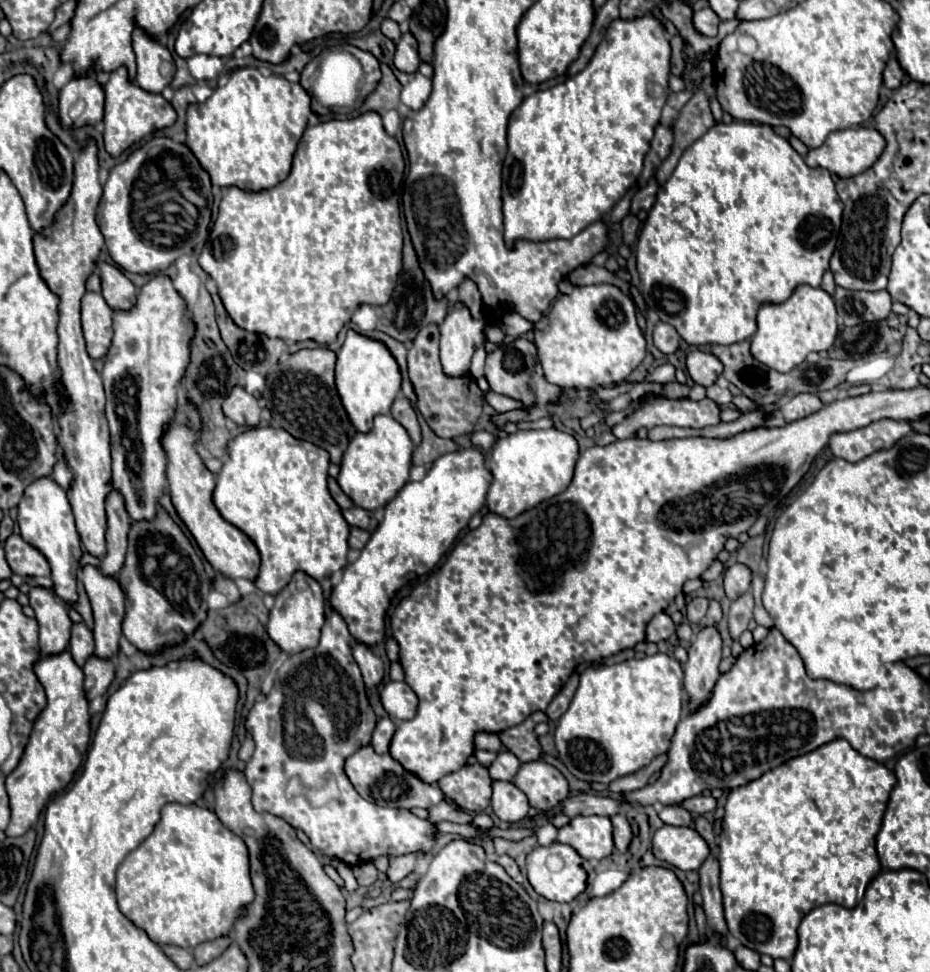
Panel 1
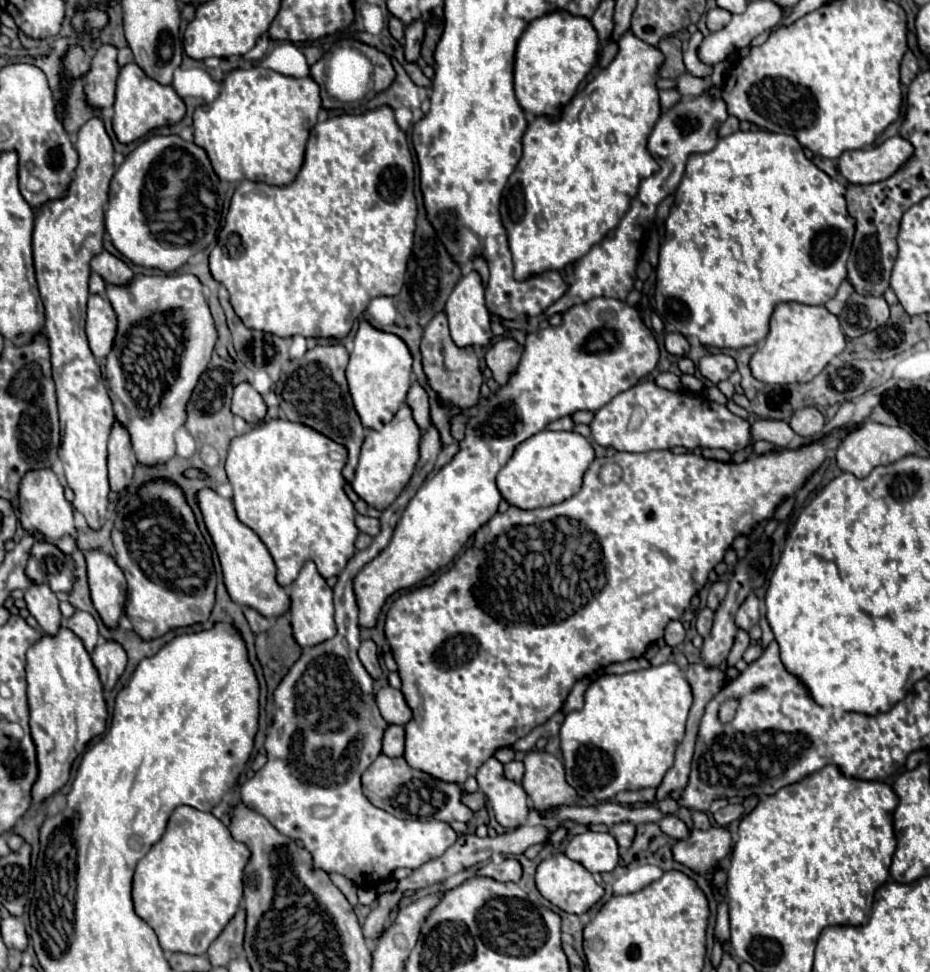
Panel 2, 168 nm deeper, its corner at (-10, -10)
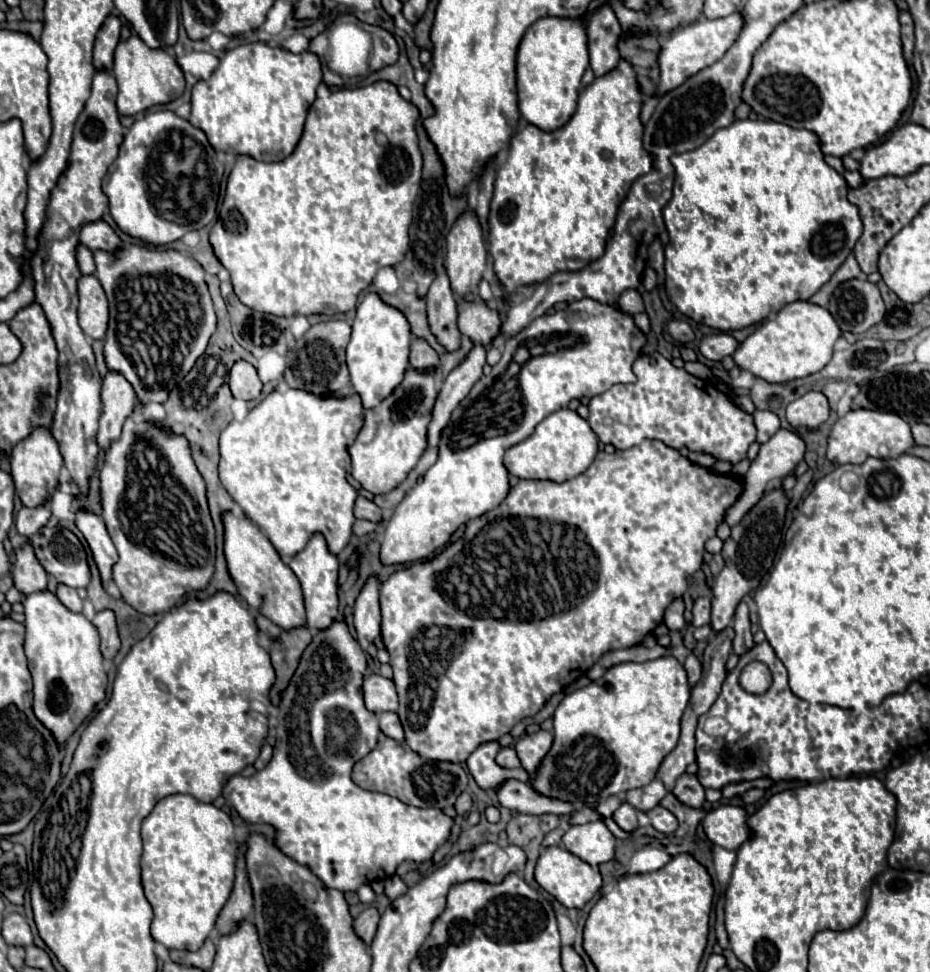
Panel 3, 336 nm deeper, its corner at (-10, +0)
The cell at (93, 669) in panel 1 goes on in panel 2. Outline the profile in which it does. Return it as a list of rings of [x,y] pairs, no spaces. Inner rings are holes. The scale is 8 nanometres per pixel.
[[[99,641],[97,647],[91,653],[91,659],[99,671],[101,683],[107,689],[113,689],[119,675],[123,673],[125,665],[127,665],[127,655],[125,649],[121,647],[121,643],[117,641]]]

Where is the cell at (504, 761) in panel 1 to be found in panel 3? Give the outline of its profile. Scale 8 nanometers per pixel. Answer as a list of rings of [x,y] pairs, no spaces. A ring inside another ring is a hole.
[[[503,747],[503,749],[499,751],[499,755],[497,755],[497,763],[499,763],[501,767],[507,767],[507,769],[521,765],[521,763],[519,763],[519,757],[517,757],[517,753],[515,753],[513,747]]]

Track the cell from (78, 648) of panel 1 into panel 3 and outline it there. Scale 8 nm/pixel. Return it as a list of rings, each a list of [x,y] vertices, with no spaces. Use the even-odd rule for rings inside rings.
[[[59,585],[59,587],[57,587],[57,597],[59,597],[59,601],[61,601],[69,611],[73,611],[73,613],[81,613],[81,611],[83,611],[83,601],[81,601],[81,597],[77,595],[75,589],[65,587],[65,585]]]

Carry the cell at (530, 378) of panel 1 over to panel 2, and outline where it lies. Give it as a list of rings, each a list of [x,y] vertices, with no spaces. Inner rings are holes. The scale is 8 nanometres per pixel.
[[[501,337],[499,341],[491,343],[485,349],[485,363],[493,371],[493,379],[499,385],[507,383],[509,373],[513,373],[513,369],[521,359],[521,353],[523,353],[523,347],[511,337]]]

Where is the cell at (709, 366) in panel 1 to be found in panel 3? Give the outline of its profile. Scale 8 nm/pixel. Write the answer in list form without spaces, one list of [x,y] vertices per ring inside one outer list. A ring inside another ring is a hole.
[[[719,333],[719,335],[709,335],[701,341],[699,351],[703,353],[705,359],[709,361],[721,361],[727,355],[733,355],[735,349],[739,347],[739,343],[727,335],[727,333]]]

